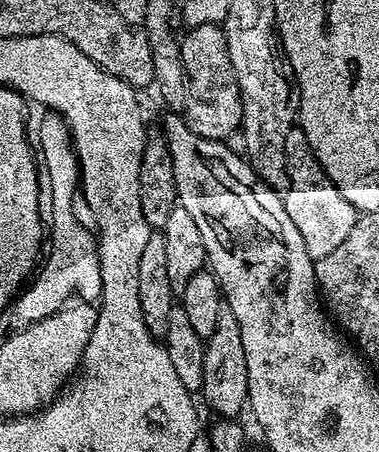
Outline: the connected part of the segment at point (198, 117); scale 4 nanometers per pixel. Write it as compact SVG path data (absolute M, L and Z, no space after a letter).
M205 20L199 21L199 26L194 26L182 38L182 43L176 51L177 57L184 60L184 72L186 73L184 103L184 117L186 127L196 136L201 138L213 138L224 140L228 135L237 131L242 124L242 97L236 80L236 72L232 68L232 60L228 56L228 44L226 43L226 31L221 25Z

